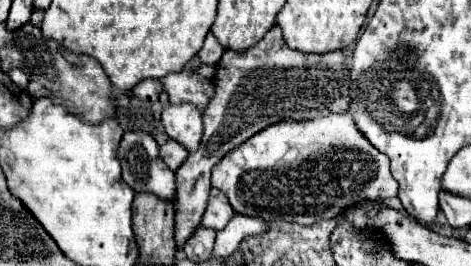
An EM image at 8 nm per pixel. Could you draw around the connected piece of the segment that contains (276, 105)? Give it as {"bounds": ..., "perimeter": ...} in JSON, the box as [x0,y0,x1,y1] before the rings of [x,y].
{"bounds":[176,24,348,248],"perimeter":[[[278,24],[266,36],[244,52],[226,50],[216,66],[216,96],[204,110],[204,134],[200,148],[188,154],[176,172],[178,210],[176,244],[178,248],[200,226],[210,192],[210,170],[236,146],[256,132],[284,120],[312,120],[328,112],[348,110],[348,66],[342,50],[328,54],[304,54],[288,48]]]}

